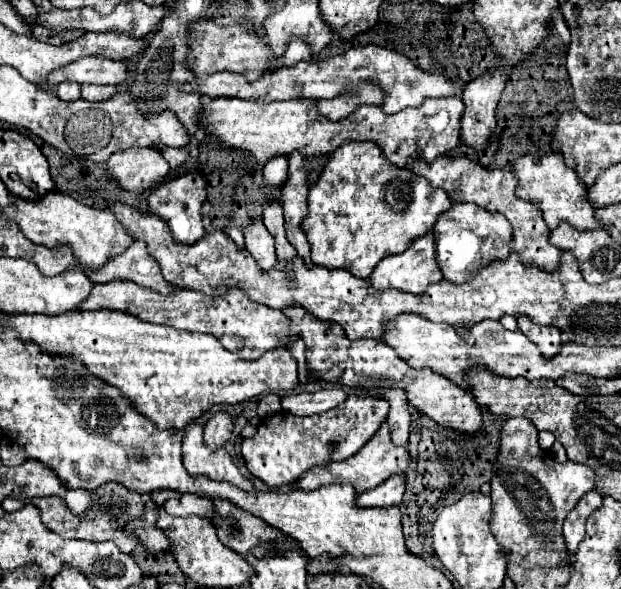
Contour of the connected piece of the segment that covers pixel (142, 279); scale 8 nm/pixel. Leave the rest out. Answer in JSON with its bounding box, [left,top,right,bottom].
[81,242,175,296]

